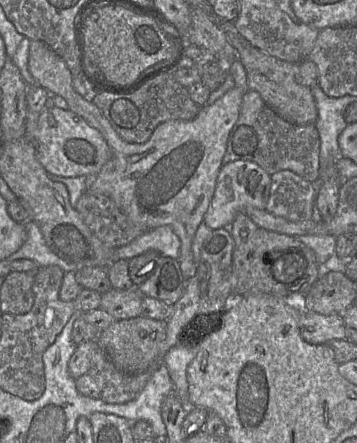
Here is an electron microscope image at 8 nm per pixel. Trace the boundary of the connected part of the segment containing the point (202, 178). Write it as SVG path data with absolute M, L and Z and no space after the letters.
M30 40L28 67L37 83L48 93L62 96L69 110L97 129L111 150L110 159L94 177L89 178L87 191L110 197L143 232L170 226L180 238L177 260L183 278L187 281L195 276L198 266L193 257L192 240L214 195L229 134L239 118L244 92L235 86L214 103L200 106L194 119L163 122L145 143L128 143L118 135L93 101L85 100L75 91L72 73L65 61L46 43Z

